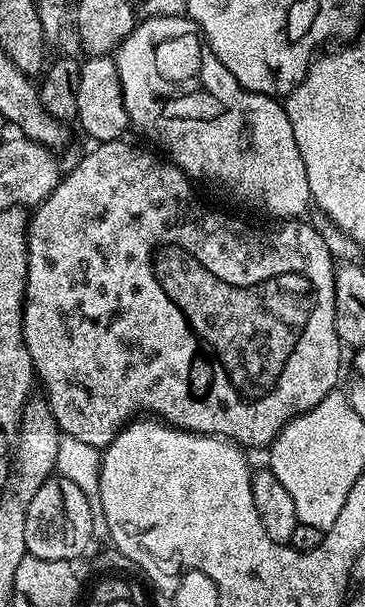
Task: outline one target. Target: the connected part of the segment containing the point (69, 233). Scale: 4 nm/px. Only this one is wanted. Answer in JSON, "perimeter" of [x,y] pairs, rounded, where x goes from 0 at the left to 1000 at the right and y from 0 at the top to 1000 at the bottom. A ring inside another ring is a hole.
{"perimeter":[[[340,229],[307,231],[290,237],[268,236],[247,250],[236,249],[225,255],[222,265],[205,273],[205,280],[178,283],[145,318],[115,336],[101,338],[79,366],[79,397],[74,399],[79,430],[74,432],[74,471],[68,473],[63,557],[74,563],[74,577],[85,583],[99,624],[107,628],[110,638],[112,633],[123,638],[118,657],[134,664],[140,682],[175,717],[216,722],[216,728],[238,728],[238,735],[260,735],[268,741],[285,741],[356,692],[384,687],[389,682],[438,689],[479,705],[510,705],[518,712],[551,712],[559,718],[605,718],[616,725],[636,725],[641,731],[660,733],[674,741],[715,736],[723,740],[745,731],[748,723],[770,713],[789,692],[800,692],[822,679],[838,679],[874,669],[874,662],[885,662],[885,656],[896,656],[896,649],[907,649],[926,638],[923,624],[934,619],[940,568],[918,544],[918,430],[912,420],[896,412],[896,405],[885,405],[885,392],[871,386],[866,374],[855,367],[833,369],[838,364],[825,359],[751,367],[745,371],[751,376],[668,376],[660,369],[636,369],[622,357],[581,349],[540,325],[540,316],[529,311],[537,310],[532,298],[521,297],[507,288],[507,282],[488,277],[471,264],[444,260],[427,249],[419,249],[422,252],[395,250],[392,245],[373,244],[364,237],[342,236]]]}

